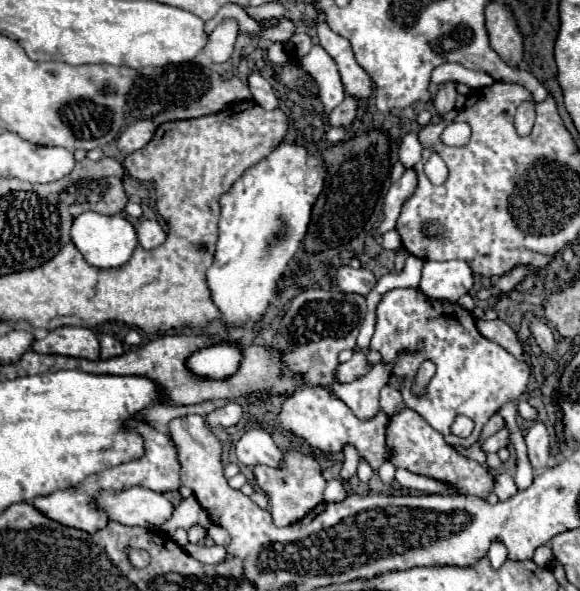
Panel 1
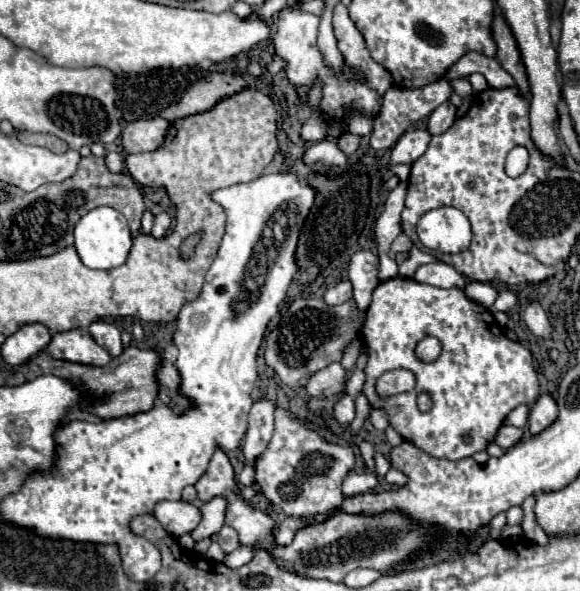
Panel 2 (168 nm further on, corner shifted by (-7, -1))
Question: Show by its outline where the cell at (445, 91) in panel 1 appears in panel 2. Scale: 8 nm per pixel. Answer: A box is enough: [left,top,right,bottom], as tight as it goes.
[427,103,455,135]

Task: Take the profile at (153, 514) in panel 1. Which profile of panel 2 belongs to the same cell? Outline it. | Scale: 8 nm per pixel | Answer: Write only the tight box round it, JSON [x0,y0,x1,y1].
[153,501,201,537]

